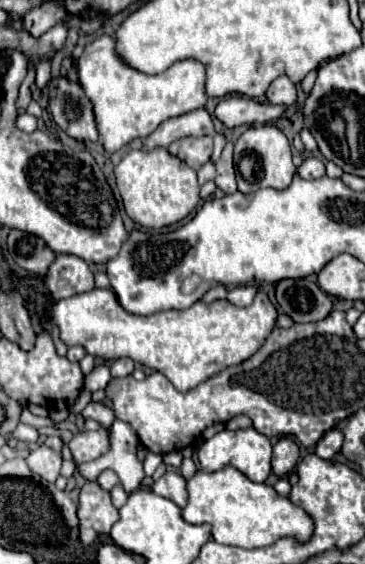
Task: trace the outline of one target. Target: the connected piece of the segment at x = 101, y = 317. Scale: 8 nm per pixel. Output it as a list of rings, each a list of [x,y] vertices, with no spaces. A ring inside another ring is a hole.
[[[94,288],[78,296],[50,300],[42,322],[58,326],[60,340],[68,348],[84,346],[86,354],[102,360],[132,358],[134,362],[162,372],[176,390],[186,392],[258,352],[276,326],[276,316],[278,312],[264,292],[258,292],[254,304],[248,308],[238,308],[228,300],[216,300],[212,304],[200,300],[188,310],[134,316],[118,304],[112,288]]]

